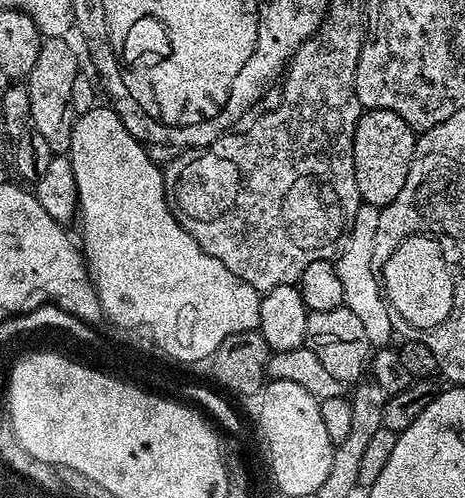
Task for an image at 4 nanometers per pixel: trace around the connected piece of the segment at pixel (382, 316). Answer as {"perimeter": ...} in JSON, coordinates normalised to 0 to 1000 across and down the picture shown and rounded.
{"perimeter":[[[778,408],[763,428],[746,466],[746,478],[720,522],[729,564],[738,570],[738,596],[746,620],[781,645],[781,661],[789,669],[796,699],[828,701],[839,695],[845,681],[845,641],[824,578],[815,566],[813,546],[806,542],[802,510],[806,508],[806,468],[815,462],[815,436],[819,418]]]}

